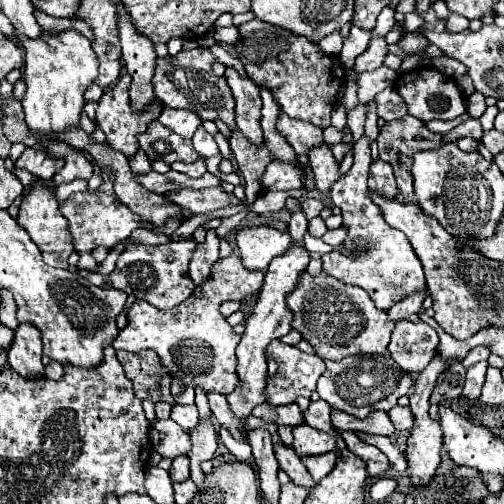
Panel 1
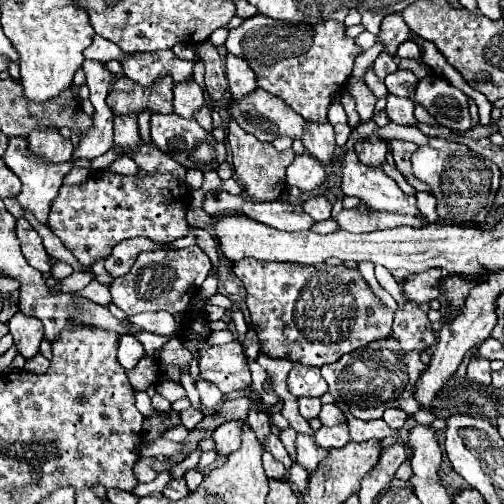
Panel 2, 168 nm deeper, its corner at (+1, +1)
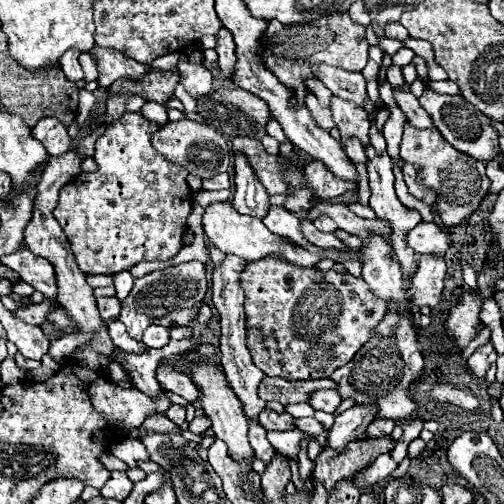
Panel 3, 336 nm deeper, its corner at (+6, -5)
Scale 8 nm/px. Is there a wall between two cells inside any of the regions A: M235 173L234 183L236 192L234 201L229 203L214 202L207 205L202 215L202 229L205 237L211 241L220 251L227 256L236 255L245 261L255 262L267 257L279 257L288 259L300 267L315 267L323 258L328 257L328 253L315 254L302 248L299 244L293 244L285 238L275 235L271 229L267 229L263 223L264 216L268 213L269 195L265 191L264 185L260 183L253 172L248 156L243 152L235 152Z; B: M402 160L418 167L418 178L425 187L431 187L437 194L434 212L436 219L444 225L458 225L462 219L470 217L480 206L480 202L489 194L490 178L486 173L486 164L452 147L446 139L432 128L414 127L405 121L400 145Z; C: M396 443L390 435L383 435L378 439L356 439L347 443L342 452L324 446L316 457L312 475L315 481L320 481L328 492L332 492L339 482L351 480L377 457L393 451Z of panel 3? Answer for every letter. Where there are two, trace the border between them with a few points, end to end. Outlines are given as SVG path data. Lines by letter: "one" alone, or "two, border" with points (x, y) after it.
A: two, border (232, 203), (242, 214), (255, 216), (262, 220)
B: one
C: one

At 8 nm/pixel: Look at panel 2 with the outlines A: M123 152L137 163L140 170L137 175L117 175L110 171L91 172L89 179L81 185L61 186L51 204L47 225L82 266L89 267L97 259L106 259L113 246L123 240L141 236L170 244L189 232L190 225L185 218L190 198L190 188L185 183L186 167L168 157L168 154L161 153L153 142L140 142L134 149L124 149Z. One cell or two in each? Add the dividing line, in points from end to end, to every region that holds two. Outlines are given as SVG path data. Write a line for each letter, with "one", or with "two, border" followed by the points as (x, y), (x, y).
A: one

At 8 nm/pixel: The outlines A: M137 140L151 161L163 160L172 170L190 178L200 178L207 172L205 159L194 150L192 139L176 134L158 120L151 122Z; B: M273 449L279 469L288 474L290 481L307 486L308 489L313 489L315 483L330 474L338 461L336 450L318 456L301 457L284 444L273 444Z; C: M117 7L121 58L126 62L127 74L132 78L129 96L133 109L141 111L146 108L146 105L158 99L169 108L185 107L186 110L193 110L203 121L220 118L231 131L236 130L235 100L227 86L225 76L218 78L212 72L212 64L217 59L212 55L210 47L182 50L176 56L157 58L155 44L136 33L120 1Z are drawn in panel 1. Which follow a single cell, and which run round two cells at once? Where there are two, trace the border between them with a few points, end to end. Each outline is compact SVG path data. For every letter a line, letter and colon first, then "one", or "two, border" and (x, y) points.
A: two, border (201, 160), (190, 162), (176, 160), (172, 165)
B: two, border (301, 457), (300, 459), (314, 483)
C: two, border (157, 58), (154, 62), (154, 71), (151, 77), (153, 96), (156, 99)

